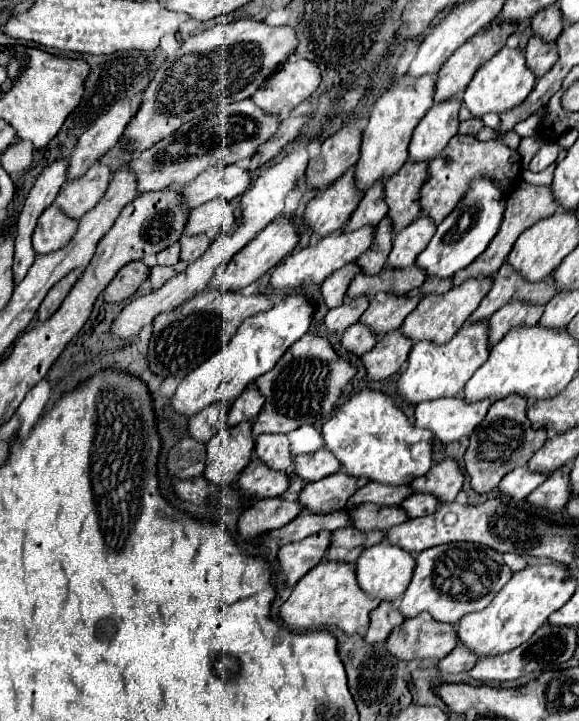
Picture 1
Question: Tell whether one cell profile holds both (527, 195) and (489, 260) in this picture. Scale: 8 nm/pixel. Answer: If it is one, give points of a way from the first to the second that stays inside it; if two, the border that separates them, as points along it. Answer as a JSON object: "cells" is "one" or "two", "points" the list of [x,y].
{"cells":"one","points":[[519,224],[487,257]]}

